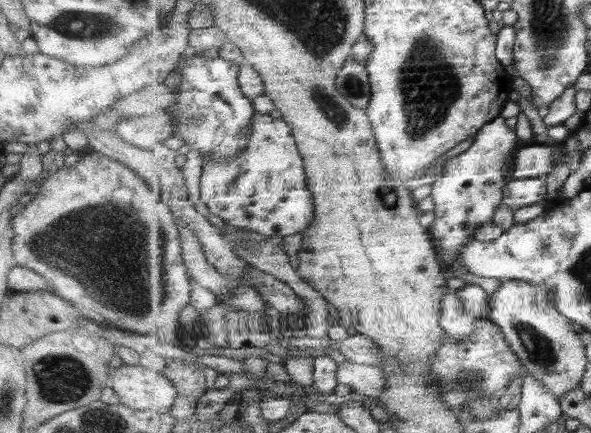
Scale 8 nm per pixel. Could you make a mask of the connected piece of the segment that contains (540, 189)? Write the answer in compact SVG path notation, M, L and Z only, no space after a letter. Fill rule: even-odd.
M546 176L532 177L532 179L510 179L504 190L503 203L510 205L510 209L518 211L520 207L534 205L538 201L547 201L548 179Z

